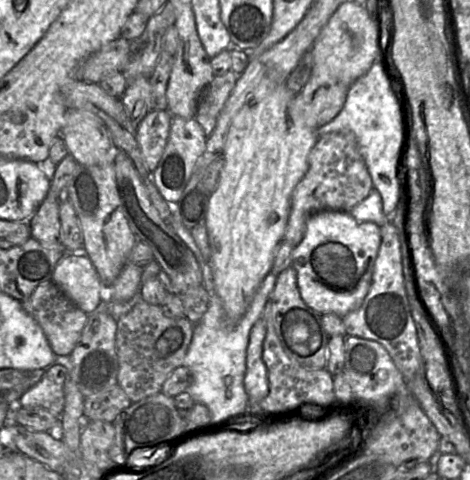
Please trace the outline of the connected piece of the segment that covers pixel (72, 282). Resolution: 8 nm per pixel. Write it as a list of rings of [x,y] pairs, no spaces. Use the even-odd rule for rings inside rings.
[[[84,251],[65,252],[54,269],[52,282],[86,314],[101,303],[103,285]]]

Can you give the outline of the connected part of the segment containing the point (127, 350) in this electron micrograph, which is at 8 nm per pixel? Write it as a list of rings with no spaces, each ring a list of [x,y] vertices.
[[[142,299],[116,322],[117,384],[132,403],[159,393],[169,374],[183,365],[194,324],[187,317],[166,316],[160,305]]]

